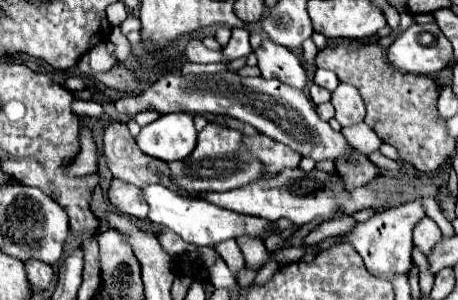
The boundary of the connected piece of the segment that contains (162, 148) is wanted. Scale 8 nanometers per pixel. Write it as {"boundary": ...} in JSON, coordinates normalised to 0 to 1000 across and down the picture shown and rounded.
{"boundary":[[[413,377],[352,383],[338,410],[308,423],[308,443],[299,450],[295,470],[303,497],[330,523],[356,537],[395,537],[426,497],[430,477],[421,383]]]}

